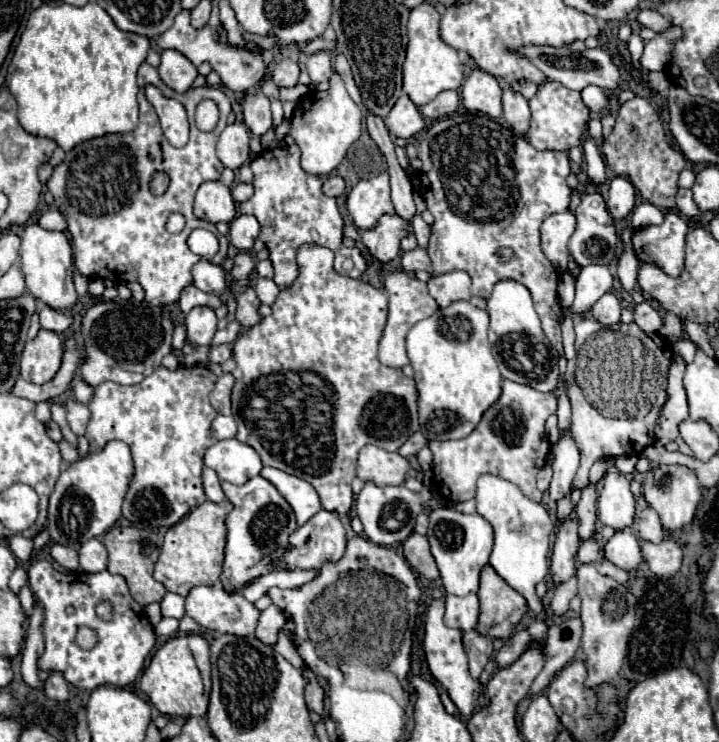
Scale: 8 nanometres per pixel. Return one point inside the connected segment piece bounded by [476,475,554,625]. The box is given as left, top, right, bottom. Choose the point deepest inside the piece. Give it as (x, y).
(522, 528)

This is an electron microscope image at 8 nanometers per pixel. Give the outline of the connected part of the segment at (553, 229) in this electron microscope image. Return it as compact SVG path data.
M570 209L554 213L544 219L542 231L542 251L544 255L558 267L560 271L566 269L568 263L568 239L576 229L576 217Z

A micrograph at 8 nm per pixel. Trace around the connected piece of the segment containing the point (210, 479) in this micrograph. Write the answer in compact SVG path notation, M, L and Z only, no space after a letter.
M204 469L202 479L204 479L204 493L206 493L206 497L210 501L214 501L214 503L222 503L226 495L224 495L224 491L220 487L220 479L214 473L214 469Z

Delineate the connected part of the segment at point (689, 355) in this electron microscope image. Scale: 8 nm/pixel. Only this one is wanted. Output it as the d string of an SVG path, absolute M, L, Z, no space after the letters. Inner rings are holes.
M684 337L684 339L680 339L678 343L674 343L674 345L672 345L672 349L674 349L678 355L682 355L686 363L690 363L690 361L694 361L694 353L696 353L696 349L698 349L698 347L696 347L690 339L686 339L686 337Z

